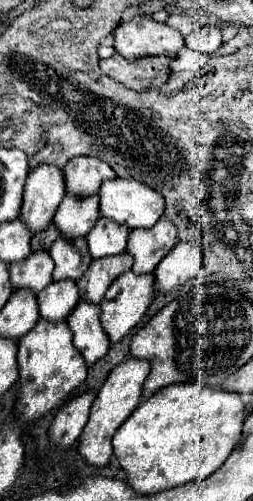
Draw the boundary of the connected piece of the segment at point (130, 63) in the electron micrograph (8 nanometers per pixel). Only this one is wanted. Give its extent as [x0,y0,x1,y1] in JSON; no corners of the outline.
[100,54,174,90]

